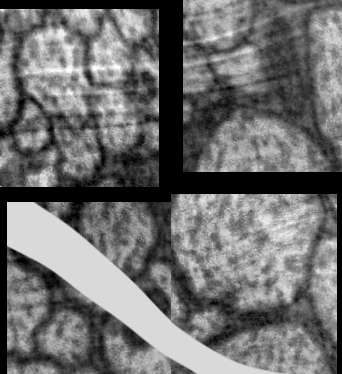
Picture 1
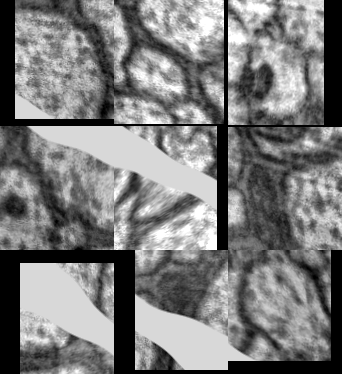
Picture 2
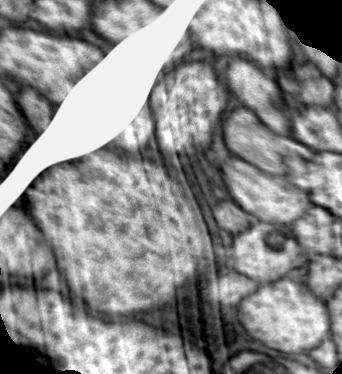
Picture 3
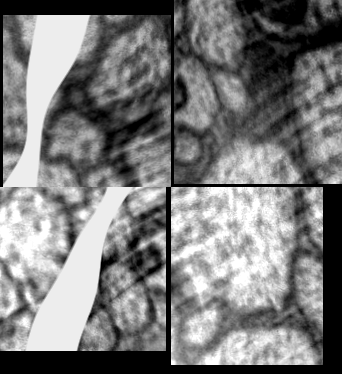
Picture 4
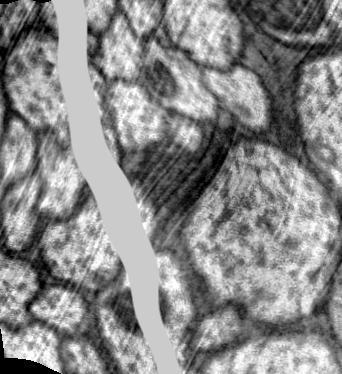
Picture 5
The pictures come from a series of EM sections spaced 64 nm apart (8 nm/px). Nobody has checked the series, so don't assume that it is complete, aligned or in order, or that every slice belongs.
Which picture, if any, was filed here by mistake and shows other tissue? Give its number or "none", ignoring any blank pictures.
none

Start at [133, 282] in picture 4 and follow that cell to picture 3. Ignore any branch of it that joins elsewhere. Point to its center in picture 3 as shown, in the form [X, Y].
[274, 200]

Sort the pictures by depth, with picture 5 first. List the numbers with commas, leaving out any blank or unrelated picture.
5, 1, 2, 3, 4

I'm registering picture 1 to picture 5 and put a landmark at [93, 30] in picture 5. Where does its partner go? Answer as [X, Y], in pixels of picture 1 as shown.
[82, 32]

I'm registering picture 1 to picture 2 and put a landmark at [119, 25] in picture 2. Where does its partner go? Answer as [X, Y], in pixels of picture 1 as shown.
[35, 292]

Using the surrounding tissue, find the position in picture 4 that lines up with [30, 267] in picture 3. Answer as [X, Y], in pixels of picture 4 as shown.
[317, 265]

